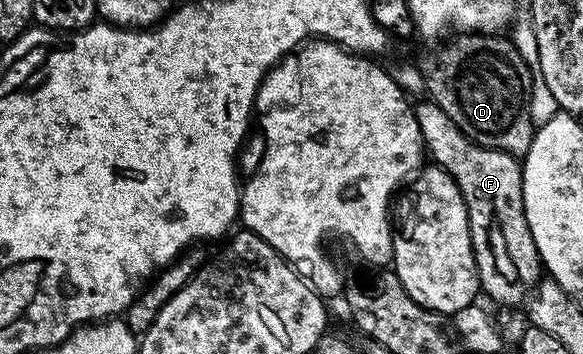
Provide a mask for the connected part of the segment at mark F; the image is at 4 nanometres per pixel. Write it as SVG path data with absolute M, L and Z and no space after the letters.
M420 100L414 106L418 128L424 137L424 149L427 157L435 165L443 168L458 184L462 200L468 209L468 227L472 237L472 251L476 261L476 272L480 280L480 290L488 293L496 302L504 306L516 306L525 301L535 291L542 278L540 253L536 251L534 236L530 224L526 224L524 211L524 172L521 163L515 157L501 150L491 150L471 142L466 135L442 112L438 103L431 100Z

